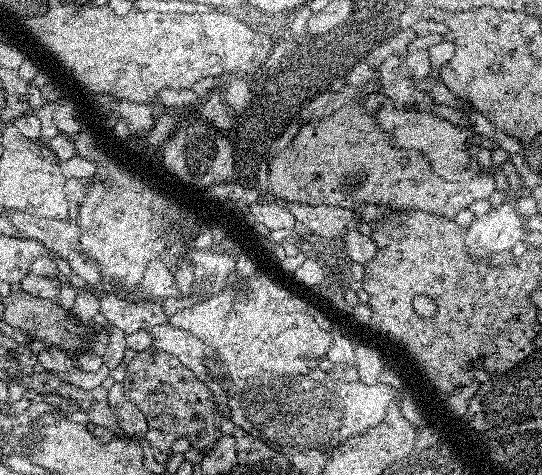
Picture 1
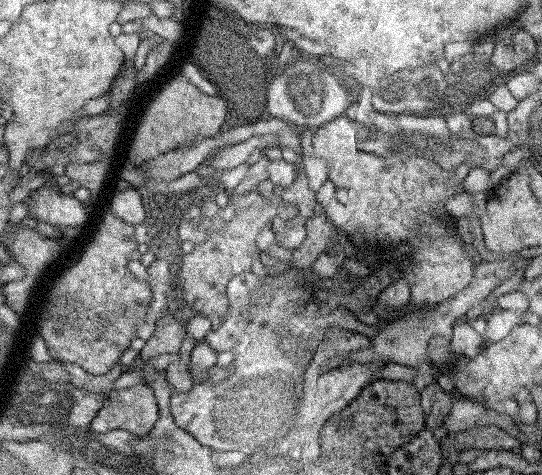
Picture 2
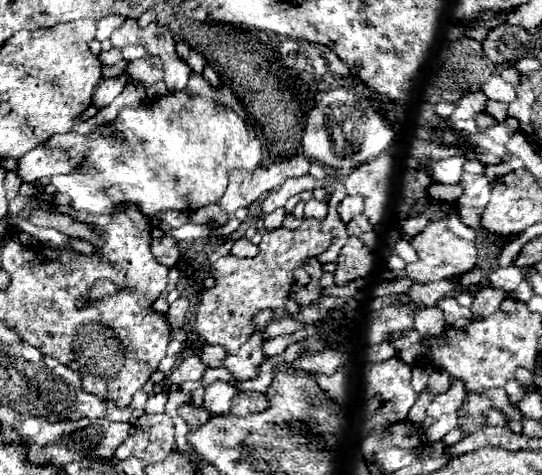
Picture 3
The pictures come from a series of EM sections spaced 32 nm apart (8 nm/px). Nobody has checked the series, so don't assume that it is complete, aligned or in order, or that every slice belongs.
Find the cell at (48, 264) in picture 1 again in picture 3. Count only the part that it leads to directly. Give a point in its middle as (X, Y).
(506, 280)

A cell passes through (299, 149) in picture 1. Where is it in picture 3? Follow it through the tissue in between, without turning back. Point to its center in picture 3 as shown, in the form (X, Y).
(175, 157)

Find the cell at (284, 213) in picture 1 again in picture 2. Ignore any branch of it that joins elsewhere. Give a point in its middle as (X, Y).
(230, 157)

